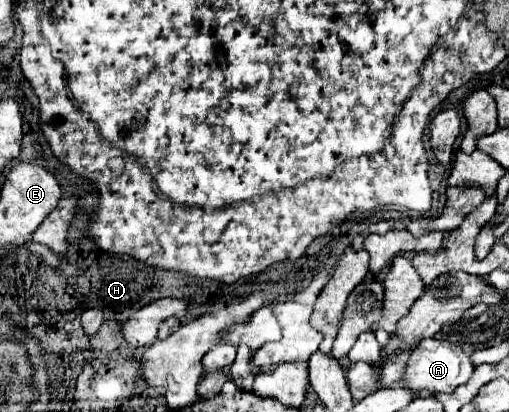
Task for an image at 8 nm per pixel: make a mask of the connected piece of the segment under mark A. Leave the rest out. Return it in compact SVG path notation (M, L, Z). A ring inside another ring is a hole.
M422 339L418 347L410 353L406 373L402 377L402 387L418 391L430 391L430 393L452 393L458 385L466 383L474 373L474 365L470 357L454 343L440 341L440 339Z

